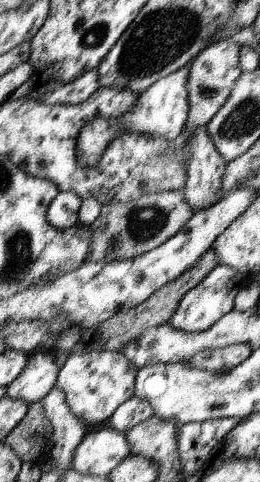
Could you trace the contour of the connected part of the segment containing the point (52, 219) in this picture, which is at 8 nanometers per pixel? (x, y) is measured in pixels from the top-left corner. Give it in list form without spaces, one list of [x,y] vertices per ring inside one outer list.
[[[59,191],[49,201],[47,221],[59,231],[65,231],[79,223],[82,199],[72,191]]]

